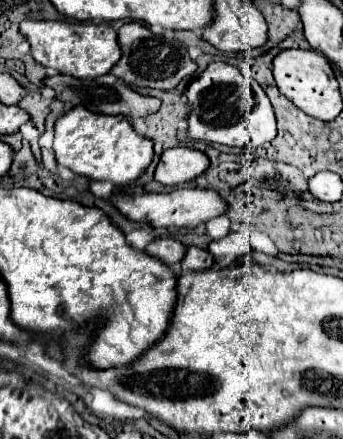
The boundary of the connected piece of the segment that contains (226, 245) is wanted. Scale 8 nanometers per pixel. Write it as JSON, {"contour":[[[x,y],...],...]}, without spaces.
{"contour":[[[229,233],[221,241],[213,241],[209,245],[209,251],[213,253],[217,267],[229,267],[237,259],[249,255],[251,249],[253,245],[245,233]]]}

